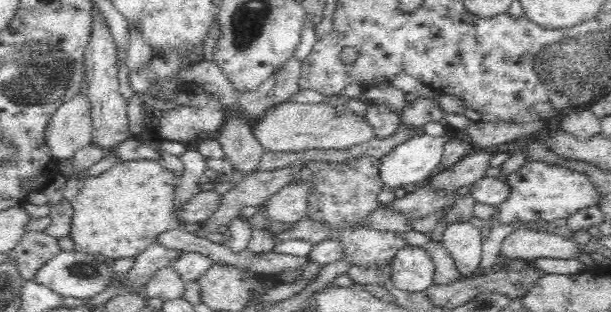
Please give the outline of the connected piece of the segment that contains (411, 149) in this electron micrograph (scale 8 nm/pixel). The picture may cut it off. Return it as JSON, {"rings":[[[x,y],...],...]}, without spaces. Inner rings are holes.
{"rings":[[[422,134],[404,141],[381,159],[380,178],[391,189],[426,184],[435,169],[441,169],[445,146],[454,137],[433,137]]]}

